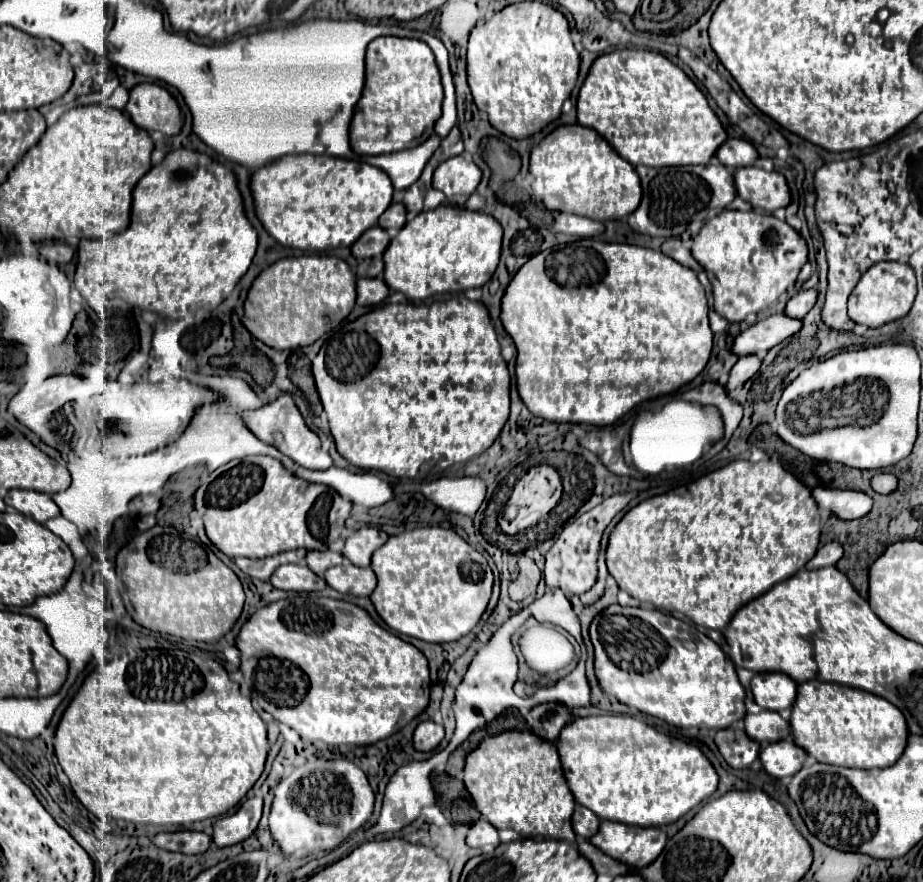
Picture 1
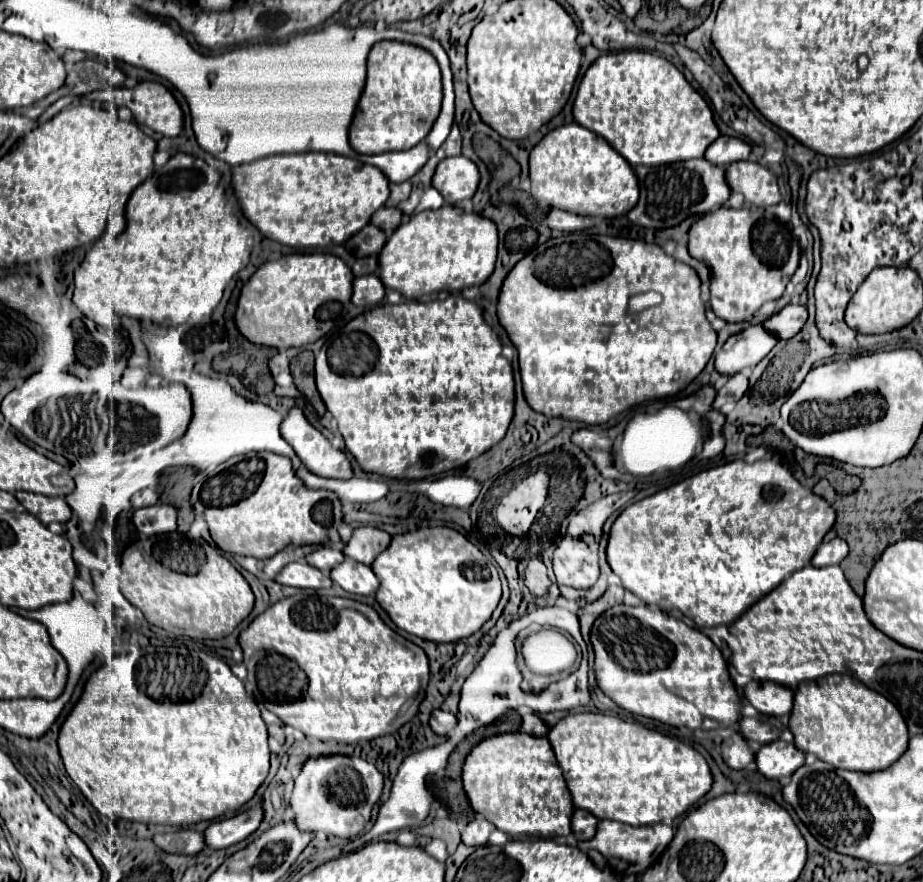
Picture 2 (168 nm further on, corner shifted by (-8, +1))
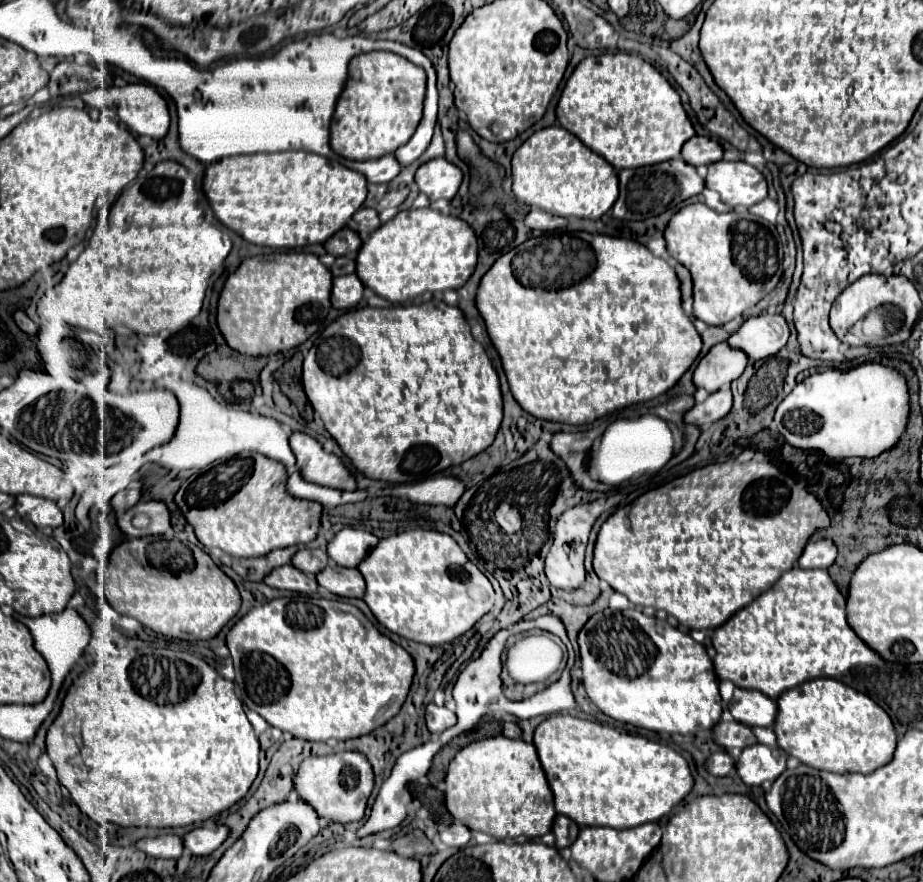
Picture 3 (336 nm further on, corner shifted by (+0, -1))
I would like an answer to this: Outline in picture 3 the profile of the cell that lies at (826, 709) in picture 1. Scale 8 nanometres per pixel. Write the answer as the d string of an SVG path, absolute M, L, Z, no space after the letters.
M813 679L777 699L777 745L801 763L833 773L871 773L893 759L897 735L887 713L837 679Z

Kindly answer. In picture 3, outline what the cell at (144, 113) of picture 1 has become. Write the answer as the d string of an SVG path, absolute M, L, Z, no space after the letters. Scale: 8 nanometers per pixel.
M133 83L133 85L125 85L125 87L99 87L99 89L93 89L93 91L87 91L81 95L81 99L89 105L89 107L95 107L95 109L113 109L119 117L119 121L123 121L129 129L141 129L141 133L145 135L147 129L165 129L165 135L167 135L167 129L169 129L169 111L167 111L167 103L165 99L151 87L151 85L145 85L145 83Z

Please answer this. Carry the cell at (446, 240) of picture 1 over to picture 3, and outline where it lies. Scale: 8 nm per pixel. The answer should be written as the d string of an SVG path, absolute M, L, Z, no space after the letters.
M409 209L399 211L369 235L355 259L355 275L379 297L399 303L425 291L459 289L471 277L475 265L477 239L467 223L433 209Z

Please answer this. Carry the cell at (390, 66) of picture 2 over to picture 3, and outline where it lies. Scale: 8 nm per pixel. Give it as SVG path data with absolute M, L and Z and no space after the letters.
M371 51L353 57L333 113L337 115L339 111L339 123L331 119L331 149L337 155L355 161L379 159L395 153L415 133L423 115L423 99L425 71L419 65L389 51Z

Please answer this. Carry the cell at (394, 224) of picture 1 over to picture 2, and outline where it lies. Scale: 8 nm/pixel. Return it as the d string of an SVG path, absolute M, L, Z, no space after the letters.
M383 207L375 213L375 217L371 217L371 223L377 225L379 229L383 229L387 233L387 237L393 235L393 231L401 225L401 209L399 207Z

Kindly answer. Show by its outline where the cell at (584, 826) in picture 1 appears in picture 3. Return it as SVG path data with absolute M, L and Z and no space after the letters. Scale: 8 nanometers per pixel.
M557 815L557 817L553 819L551 833L555 835L555 847L557 847L559 851L567 851L569 845L577 839L579 827L577 827L575 821L567 819L565 815Z

